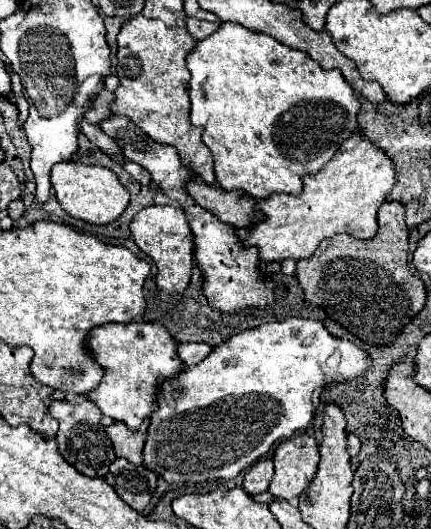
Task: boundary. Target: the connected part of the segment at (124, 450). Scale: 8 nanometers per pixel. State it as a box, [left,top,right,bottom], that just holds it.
[105,418,149,464]

